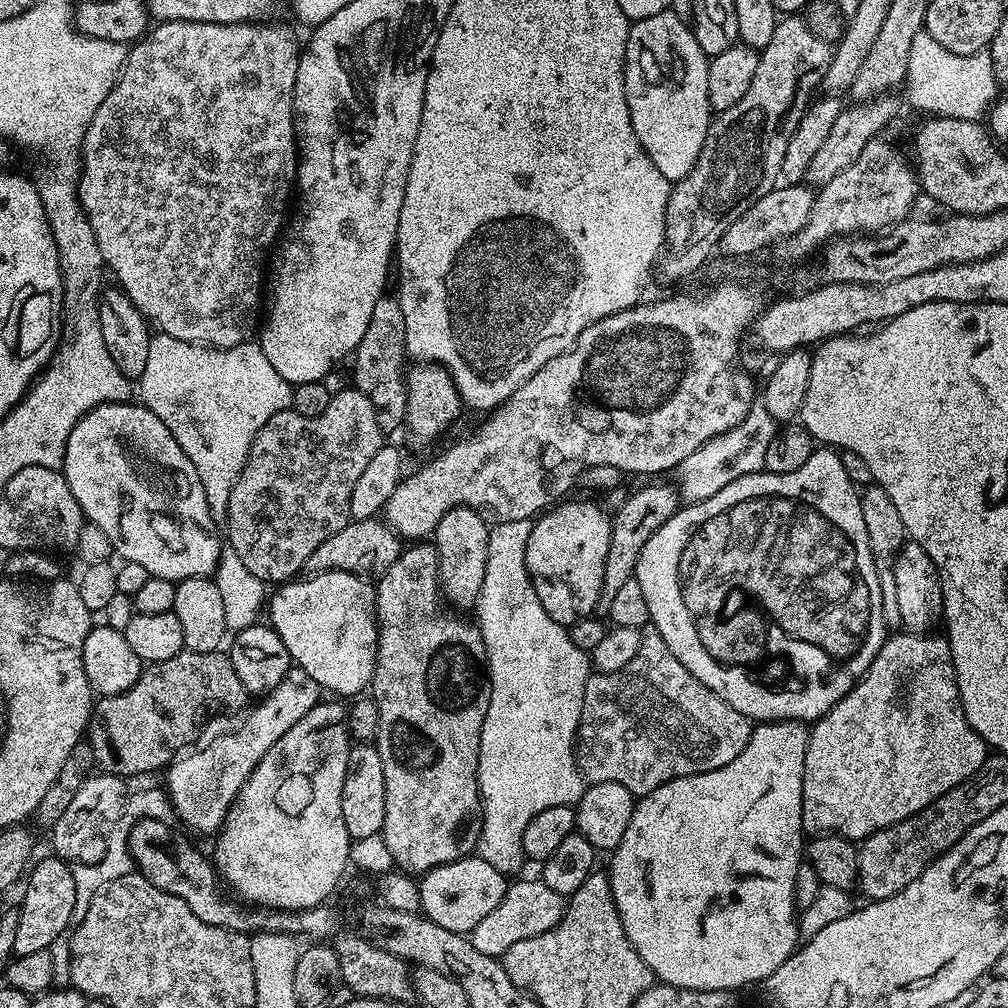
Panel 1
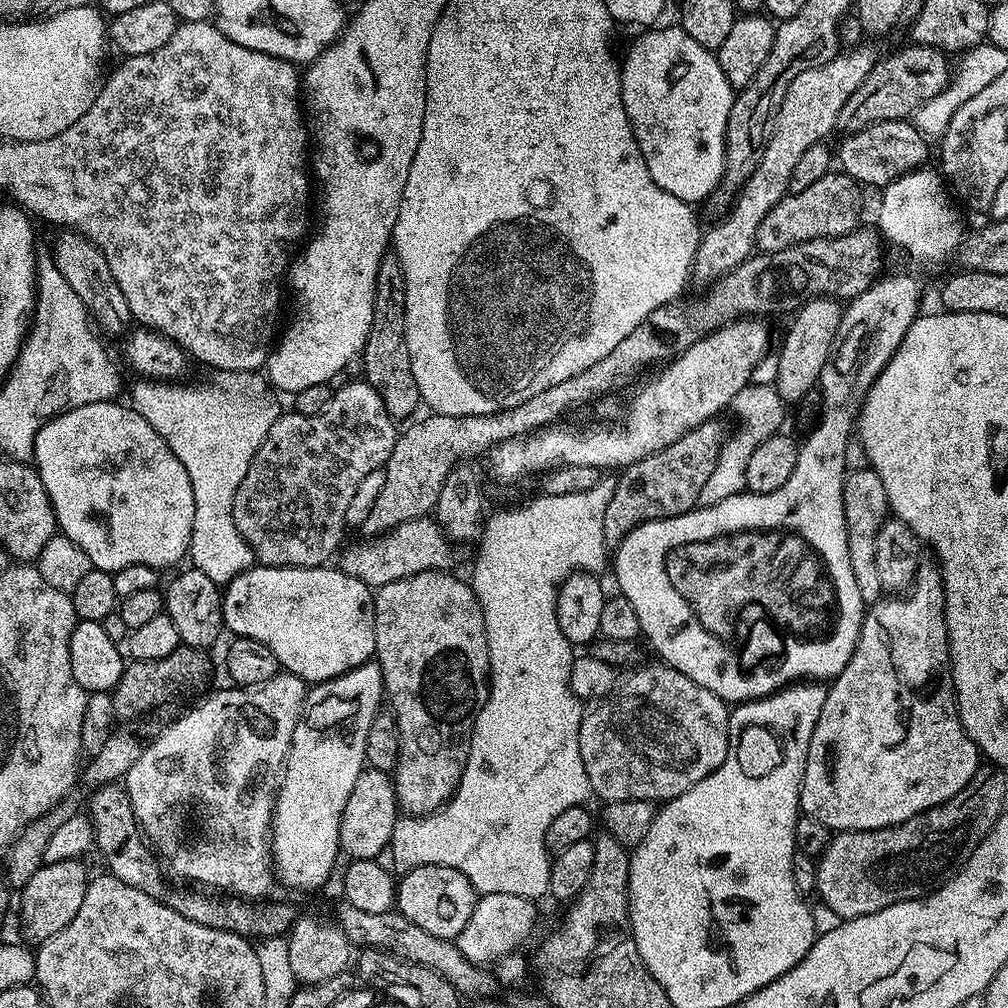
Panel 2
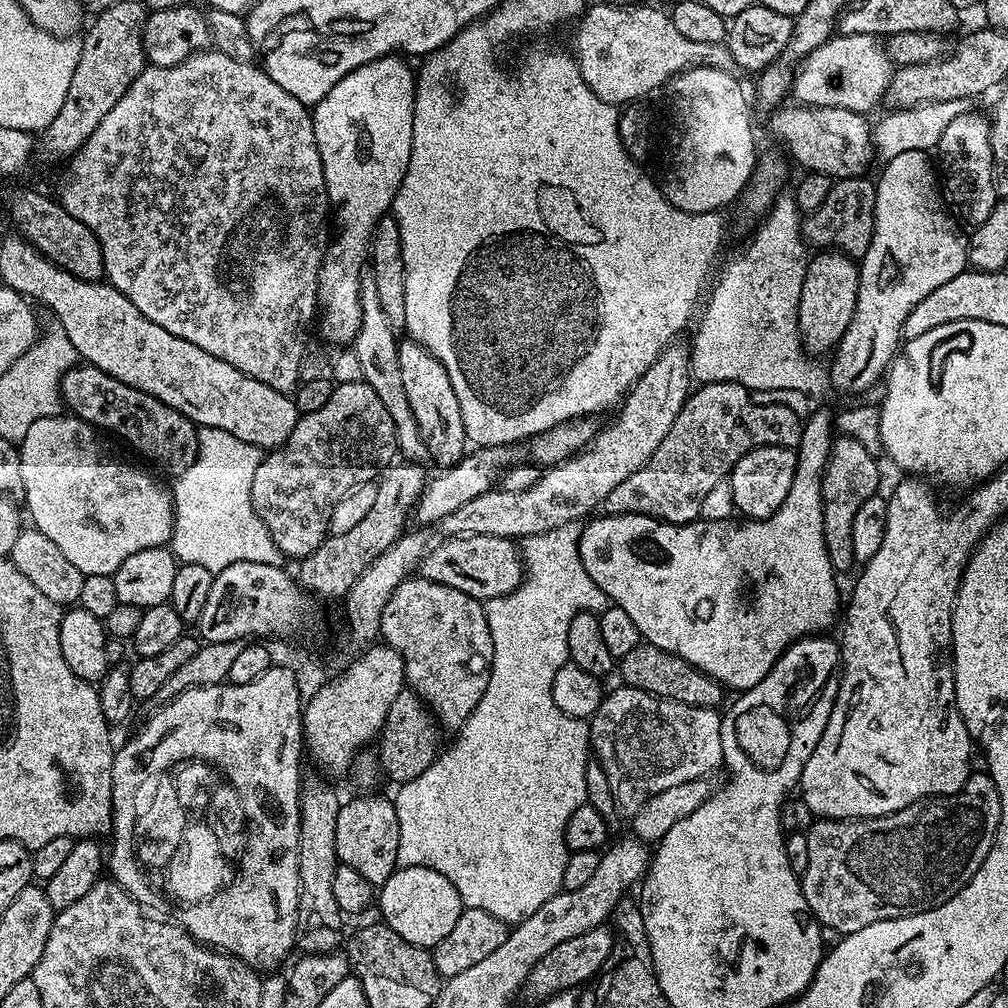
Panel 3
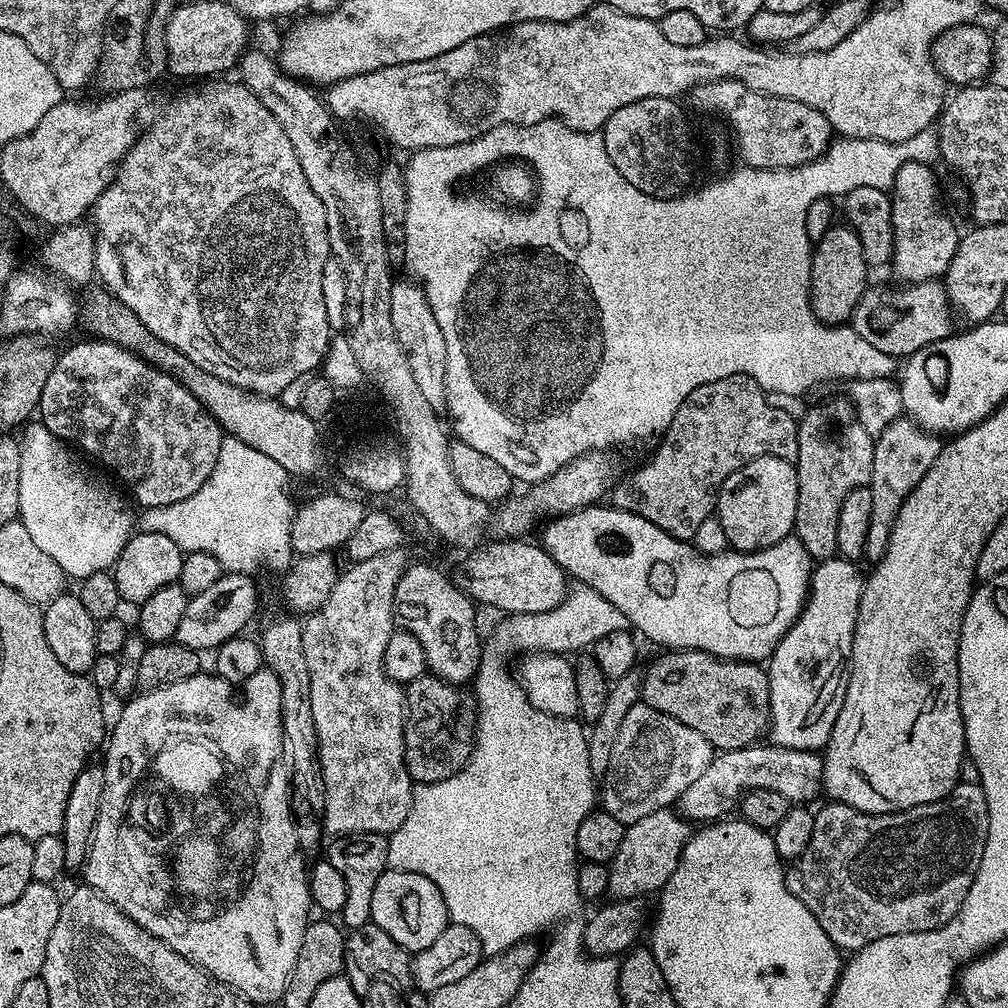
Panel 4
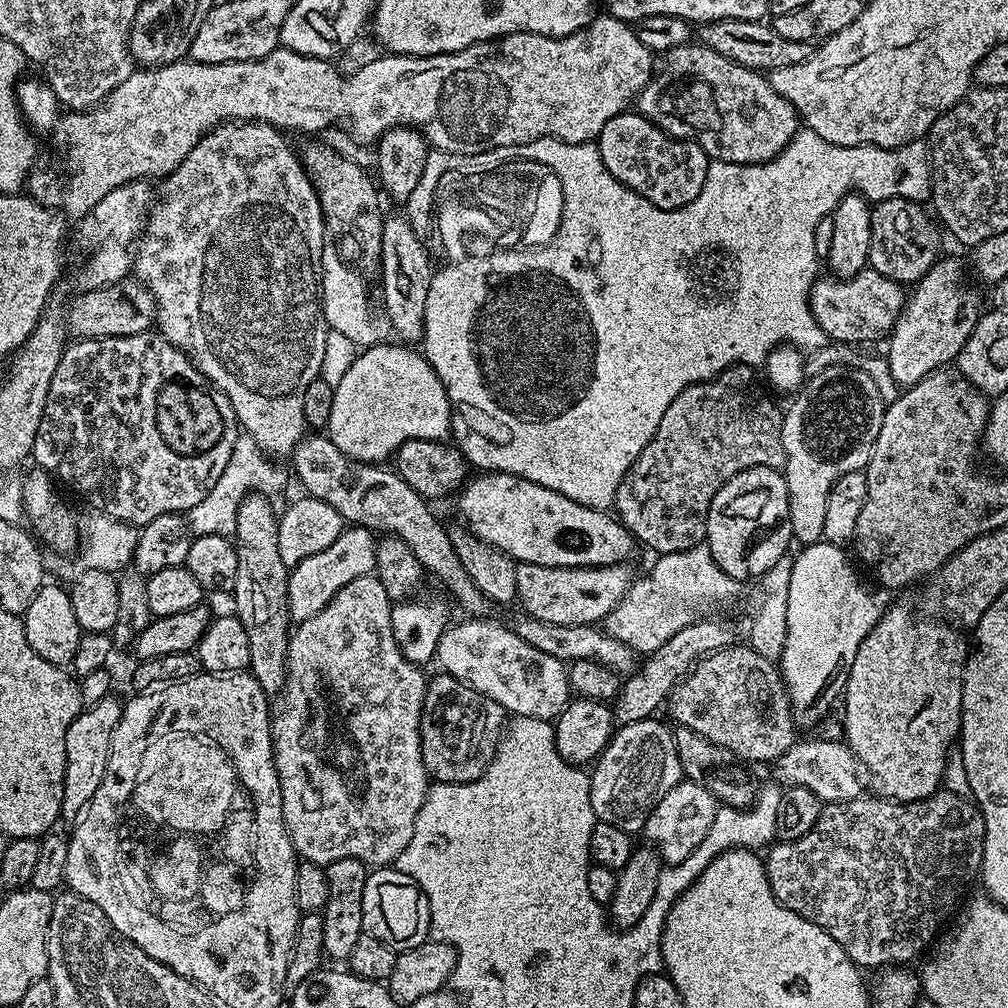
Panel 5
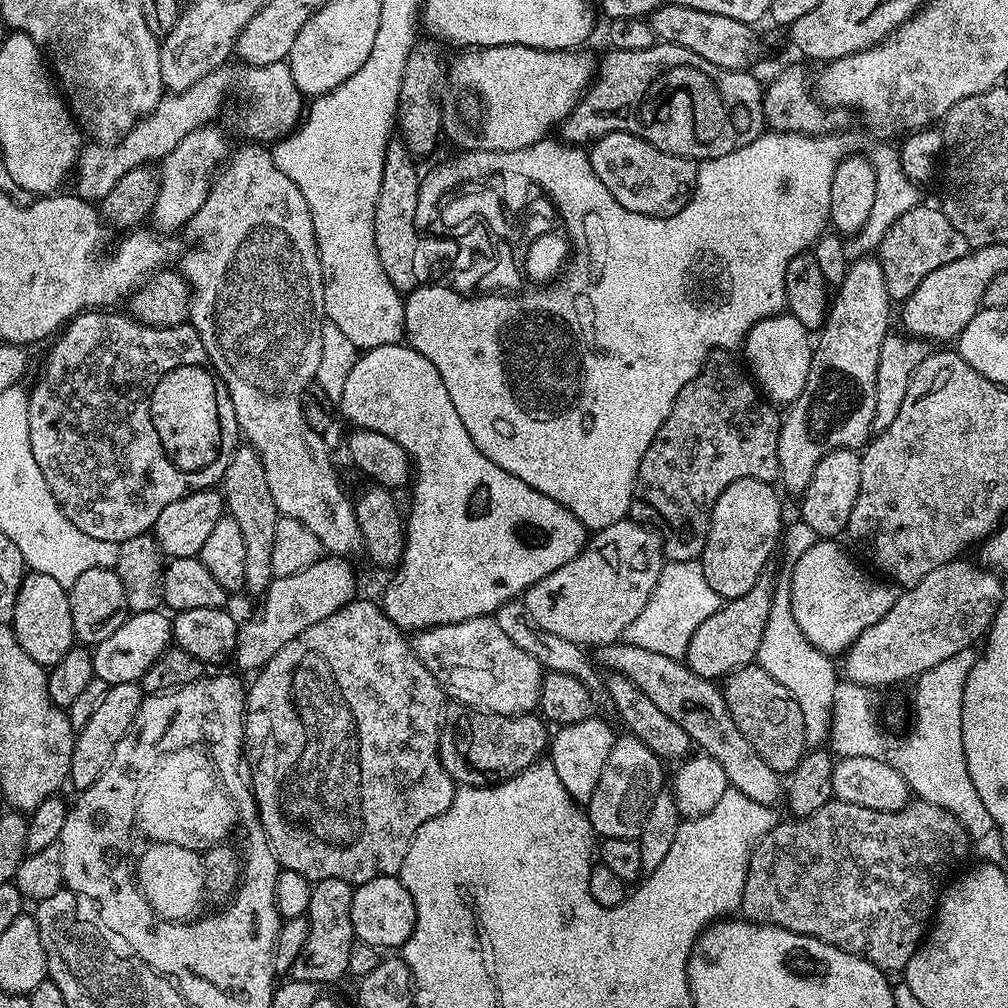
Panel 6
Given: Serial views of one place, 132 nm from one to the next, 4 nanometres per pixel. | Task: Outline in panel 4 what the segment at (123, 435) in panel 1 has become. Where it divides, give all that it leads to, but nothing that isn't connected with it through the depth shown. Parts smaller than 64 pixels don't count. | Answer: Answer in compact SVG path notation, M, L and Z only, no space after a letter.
M25 423L23 432L24 436L19 437L22 478L18 478L18 502L20 503L18 519L26 526L30 538L34 538L38 547L46 554L50 554L50 558L54 558L58 566L62 566L65 577L72 579L73 576L73 581L79 582L90 574L111 569L122 554L128 537L134 532L134 512L128 509L129 501L123 495L120 497L106 481L99 480L94 473L88 472L87 466L83 464L85 461L63 440L50 434L50 430L46 430L44 424Z

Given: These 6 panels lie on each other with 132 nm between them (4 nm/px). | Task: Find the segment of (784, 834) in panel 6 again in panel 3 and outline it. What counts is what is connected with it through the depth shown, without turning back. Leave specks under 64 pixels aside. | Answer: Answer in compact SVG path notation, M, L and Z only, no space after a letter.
M972 772L968 781L962 786L962 790L958 790L952 796L941 796L921 804L912 804L909 808L890 813L889 816L870 816L863 820L817 819L806 833L810 855L806 861L806 870L800 876L800 888L804 892L806 902L810 906L812 915L816 917L816 921L821 925L834 926L834 930L838 930L841 934L862 930L862 926L874 926L874 922L908 916L911 912L925 912L944 904L950 898L954 898L954 894L961 892L970 882L970 878L974 878L978 866L982 866L986 854L990 854L999 821L1000 795L998 794L998 786L994 786L994 782L987 772Z

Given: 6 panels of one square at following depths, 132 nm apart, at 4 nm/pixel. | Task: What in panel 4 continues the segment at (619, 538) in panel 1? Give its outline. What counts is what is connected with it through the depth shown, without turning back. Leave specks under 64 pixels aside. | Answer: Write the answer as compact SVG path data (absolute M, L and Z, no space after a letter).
M730 374L726 378L718 378L718 382L706 382L706 386L698 386L698 390L691 392L686 402L678 406L670 426L659 437L660 445L653 450L652 457L641 468L634 469L629 476L624 476L621 480L619 477L618 483L610 492L611 507L638 514L638 518L654 522L654 526L666 530L666 534L679 540L691 541L698 534L698 525L713 515L716 495L720 492L722 482L726 482L726 478L730 478L734 470L746 466L746 462L759 456L777 456L783 460L796 461L797 423L797 417L786 414L786 410L770 406L764 389L758 386L758 382L754 382L752 376Z

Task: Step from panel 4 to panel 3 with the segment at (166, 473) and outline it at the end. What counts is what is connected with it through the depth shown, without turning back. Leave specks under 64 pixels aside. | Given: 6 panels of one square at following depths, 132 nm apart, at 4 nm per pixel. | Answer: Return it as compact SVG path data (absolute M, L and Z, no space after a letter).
M77 366L62 378L60 395L63 407L71 415L85 420L101 433L113 432L146 459L164 468L173 468L173 473L183 472L194 462L200 445L197 425L142 390L134 390L134 386L126 386L126 382L118 382L118 378L110 378L110 374L97 368Z

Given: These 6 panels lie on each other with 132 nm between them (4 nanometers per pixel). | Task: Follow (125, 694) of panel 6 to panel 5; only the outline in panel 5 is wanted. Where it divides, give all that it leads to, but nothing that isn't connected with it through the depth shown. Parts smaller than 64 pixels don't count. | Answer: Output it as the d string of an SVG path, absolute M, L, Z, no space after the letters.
M108 695L98 702L87 705L70 722L70 730L66 730L66 774L62 782L61 817L69 822L75 821L78 814L88 807L90 798L98 794L98 786L102 786L102 774L106 774L106 762L110 758L112 735L122 718L124 704L115 700L115 695Z

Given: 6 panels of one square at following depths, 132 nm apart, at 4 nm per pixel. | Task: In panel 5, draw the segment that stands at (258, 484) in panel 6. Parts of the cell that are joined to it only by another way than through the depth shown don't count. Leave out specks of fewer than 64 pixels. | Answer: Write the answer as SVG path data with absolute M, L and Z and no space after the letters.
M250 494L238 506L238 522L234 543L238 554L238 575L234 577L231 599L236 599L234 615L246 626L250 638L250 671L270 698L279 697L288 676L288 574L290 569L282 562L278 550L277 509L272 509L269 497Z

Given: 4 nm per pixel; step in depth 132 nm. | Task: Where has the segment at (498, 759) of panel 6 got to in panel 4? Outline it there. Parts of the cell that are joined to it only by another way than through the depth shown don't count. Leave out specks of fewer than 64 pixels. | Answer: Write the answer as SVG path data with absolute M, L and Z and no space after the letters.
M425 674L414 678L406 685L404 693L406 719L404 721L404 761L406 770L416 784L442 782L466 766L476 747L476 698L467 687L447 682L440 676Z

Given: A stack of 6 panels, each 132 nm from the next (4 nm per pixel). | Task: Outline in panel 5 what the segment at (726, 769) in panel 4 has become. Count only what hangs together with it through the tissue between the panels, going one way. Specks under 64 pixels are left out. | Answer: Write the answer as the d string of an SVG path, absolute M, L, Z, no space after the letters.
M804 740L792 744L790 750L786 750L786 754L782 754L774 762L776 768L775 779L781 785L793 788L794 786L806 786L806 790L814 790L814 794L818 794L818 798L822 802L829 804L837 804L840 800L852 800L855 796L861 795L860 776L862 780L862 765L856 759L856 755L852 753L847 743L836 740Z

